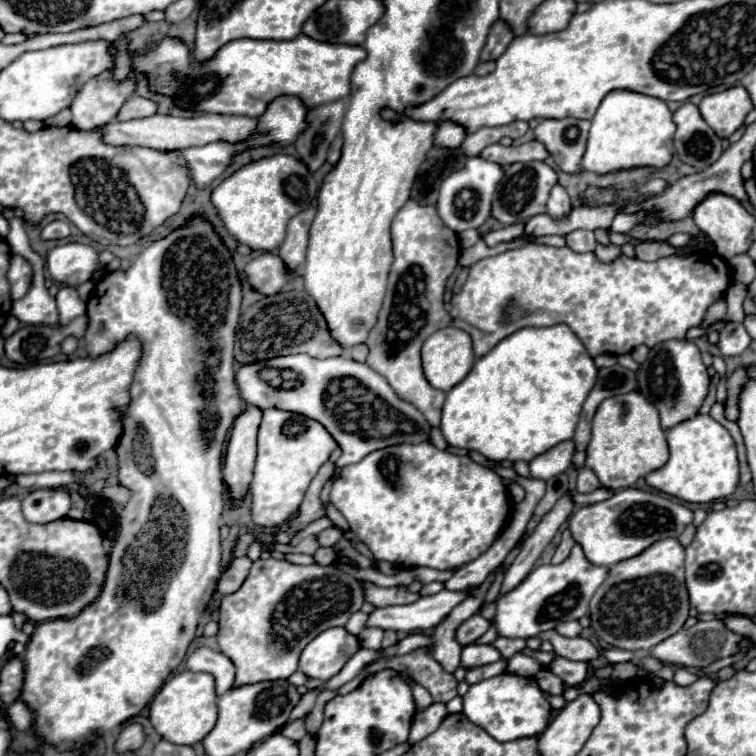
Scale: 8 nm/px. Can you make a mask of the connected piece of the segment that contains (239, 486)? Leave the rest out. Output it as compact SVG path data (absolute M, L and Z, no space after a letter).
M249 405L237 419L231 429L225 465L223 465L223 479L229 485L229 491L239 503L249 489L253 467L255 467L255 453L257 453L257 429L261 423L263 411Z

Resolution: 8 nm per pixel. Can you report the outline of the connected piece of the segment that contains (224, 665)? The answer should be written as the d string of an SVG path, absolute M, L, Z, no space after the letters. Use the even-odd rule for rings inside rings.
M199 647L187 657L187 669L189 671L205 671L215 677L215 691L217 695L223 695L231 689L235 679L235 665L219 651L213 651L209 647Z

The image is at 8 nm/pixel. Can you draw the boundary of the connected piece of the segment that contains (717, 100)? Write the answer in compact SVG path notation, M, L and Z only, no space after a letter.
M743 85L707 95L699 103L705 123L723 139L731 137L739 127L745 125L745 117L751 109L753 103L749 101L749 93Z

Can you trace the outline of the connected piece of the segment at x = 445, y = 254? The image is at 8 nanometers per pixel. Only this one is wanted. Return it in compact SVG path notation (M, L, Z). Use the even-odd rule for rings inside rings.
M409 199L395 215L391 237L395 261L391 265L387 293L377 325L371 329L367 339L367 365L381 373L401 399L413 403L425 415L429 425L439 427L445 393L431 387L425 379L421 369L421 345L431 333L451 325L451 317L443 309L443 291L445 281L453 273L461 253L459 239L449 227L443 225L435 207L423 207L413 199Z

